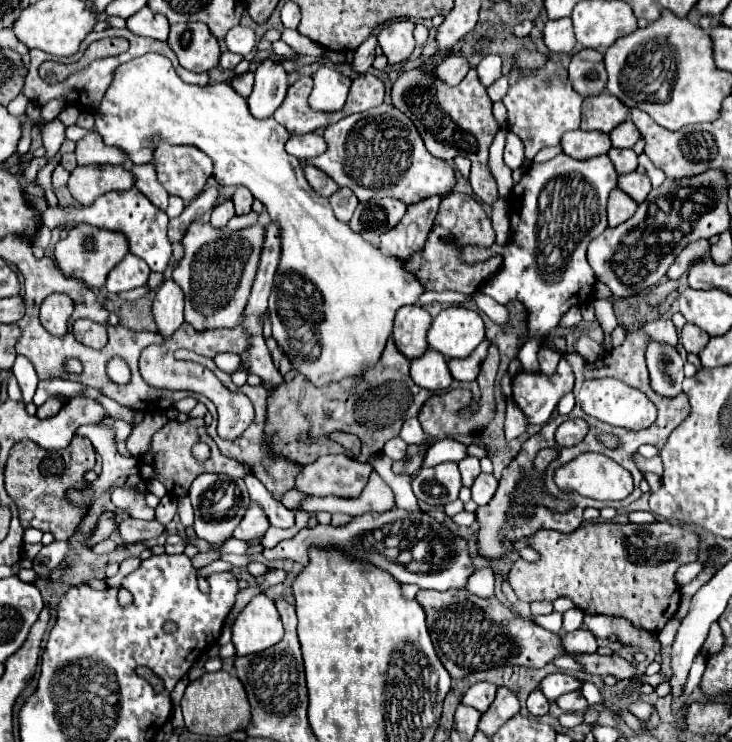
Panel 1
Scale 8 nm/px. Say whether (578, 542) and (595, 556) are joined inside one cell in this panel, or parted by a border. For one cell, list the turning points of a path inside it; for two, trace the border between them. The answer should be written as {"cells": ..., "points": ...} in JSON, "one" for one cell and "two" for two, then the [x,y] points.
{"cells":"one","points":[[586,553]]}

